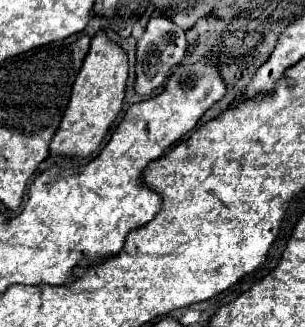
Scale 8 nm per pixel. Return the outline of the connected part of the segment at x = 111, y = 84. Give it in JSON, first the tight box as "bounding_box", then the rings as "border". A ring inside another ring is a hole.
{"bounding_box":[49,32,129,158],"border":[[[97,32],[97,36],[91,40],[89,54],[85,56],[85,62],[73,84],[71,98],[69,98],[67,110],[63,114],[63,120],[49,144],[51,156],[85,158],[99,148],[109,126],[115,122],[115,118],[119,116],[119,112],[123,108],[127,72],[129,72],[127,54],[117,44],[113,44],[105,36],[105,32]]]}

